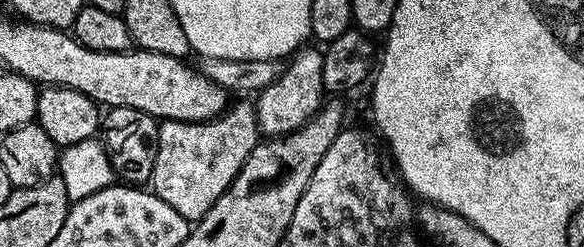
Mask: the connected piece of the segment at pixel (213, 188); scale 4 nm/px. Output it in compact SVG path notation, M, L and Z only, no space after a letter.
M239 101L239 104L228 106L217 119L208 119L205 123L186 123L168 119L159 123L159 141L155 148L155 164L149 180L150 190L155 192L165 205L173 205L181 217L188 221L198 221L213 209L217 197L229 189L229 185L237 177L241 165L253 153L261 139L259 123L255 119L255 104L251 101Z

